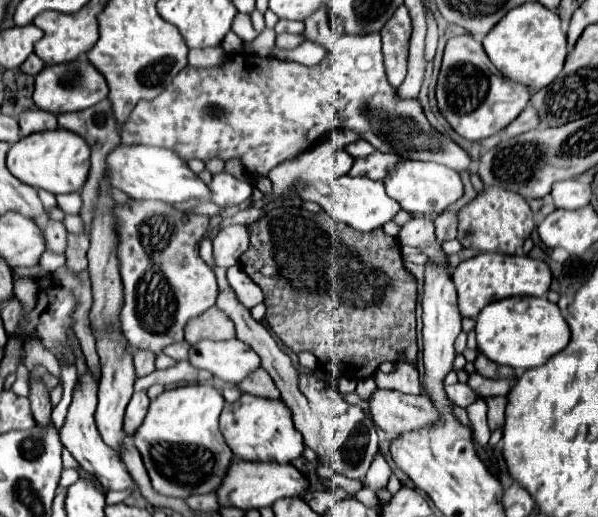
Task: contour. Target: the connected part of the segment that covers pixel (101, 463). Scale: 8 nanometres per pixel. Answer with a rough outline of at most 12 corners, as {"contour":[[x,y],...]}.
{"contour":[[79,377],[61,443],[107,491],[135,487],[97,427],[97,381]]}

